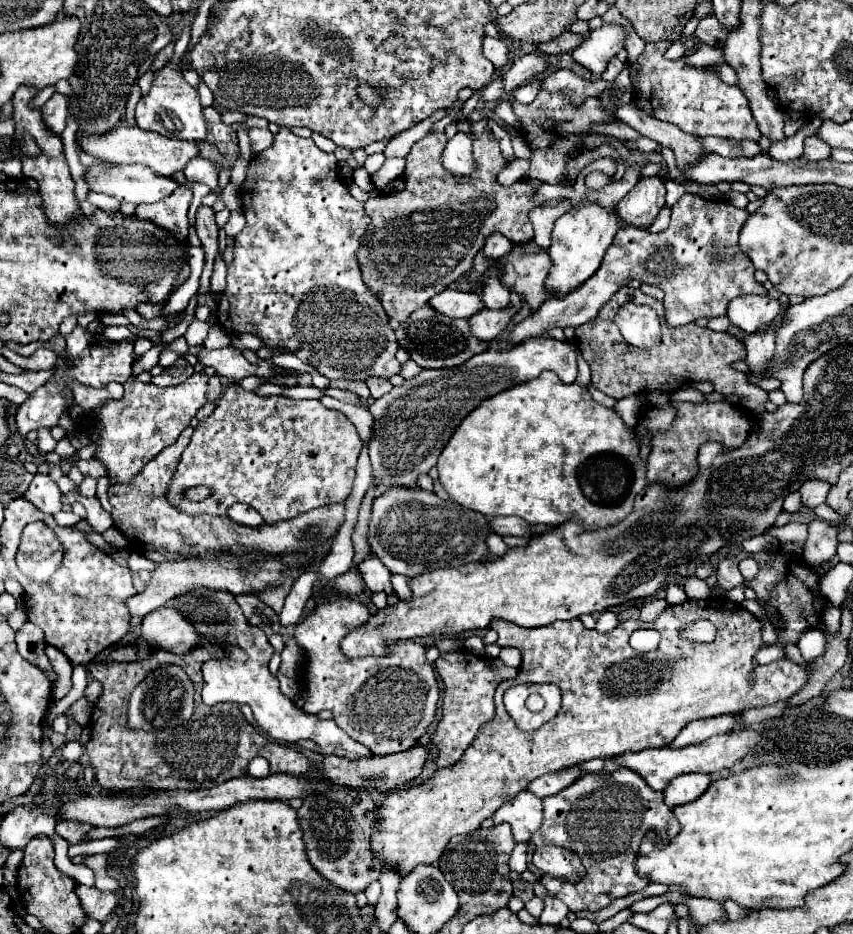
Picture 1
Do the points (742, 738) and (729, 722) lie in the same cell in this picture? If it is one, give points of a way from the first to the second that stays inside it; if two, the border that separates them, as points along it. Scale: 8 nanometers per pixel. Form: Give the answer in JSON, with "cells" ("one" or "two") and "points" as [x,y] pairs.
{"cells":"two","points":[[669,745],[669,747],[676,750],[695,746],[704,742],[704,740],[710,739],[712,736],[734,731],[740,726]]}

